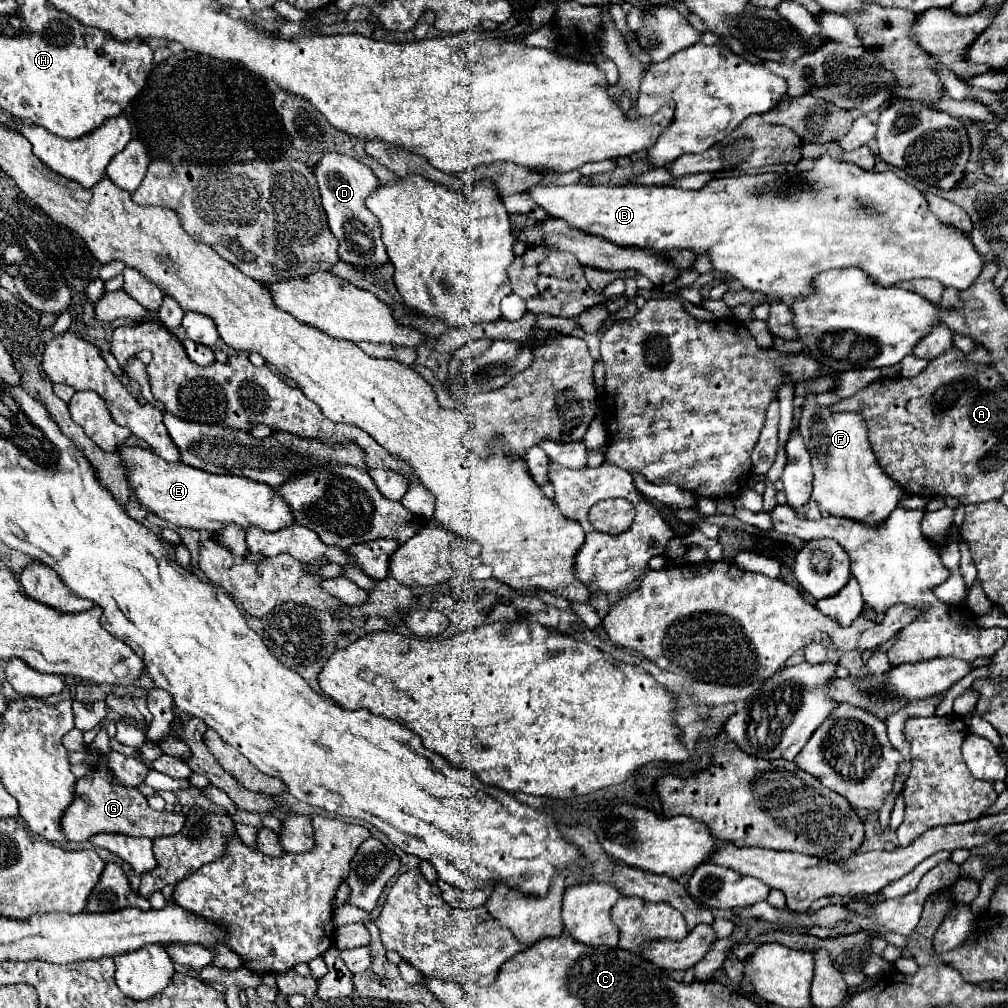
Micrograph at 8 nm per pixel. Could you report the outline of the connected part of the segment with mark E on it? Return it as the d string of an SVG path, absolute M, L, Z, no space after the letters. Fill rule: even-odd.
M121 444L119 452L129 468L129 482L139 502L175 526L219 532L227 524L237 524L243 530L249 530L249 526L259 526L265 532L275 532L285 526L293 526L295 522L291 506L261 482L253 482L241 476L209 474L183 462L171 464L155 452L141 450L137 446Z

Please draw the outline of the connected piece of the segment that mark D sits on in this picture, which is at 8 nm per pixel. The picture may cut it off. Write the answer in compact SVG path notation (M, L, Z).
M329 152L317 162L315 176L321 192L321 204L327 212L329 228L339 240L339 258L343 262L361 268L385 264L389 258L387 258L385 244L381 242L381 226L377 222L377 216L373 216L373 212L365 206L365 198L379 184L373 170L347 154Z

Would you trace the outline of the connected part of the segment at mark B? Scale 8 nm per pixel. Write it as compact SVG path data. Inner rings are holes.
M829 156L817 158L813 162L813 168L805 170L805 172L765 172L765 174L757 174L757 176L717 178L717 180L709 180L701 190L679 190L673 186L641 186L641 184L637 184L637 186L635 184L627 184L627 186L599 186L599 184L553 186L553 184L547 184L547 186L533 188L529 194L551 218L563 218L569 226L585 230L585 232L595 234L595 236L601 236L609 242L617 242L619 246L633 246L633 248L645 248L645 250L681 248L681 250L691 250L695 254L695 258L701 258L707 254L713 270L721 272L723 276L727 276L731 280L737 280L749 292L765 294L771 302L791 302L793 298L813 294L813 278L825 270L831 270L831 268L851 268L853 266L853 268L865 270L865 274L869 274L869 278L873 278L873 282L877 282L879 286L895 286L903 280L913 280L913 278L933 278L933 280L939 280L943 286L967 288L979 276L979 272L985 264L985 258L981 254L977 254L969 236L965 236L963 232L959 232L951 226L941 224L927 210L927 200L917 188L913 188L911 184L907 184L905 180L895 176L893 172L867 172L855 164L837 162Z

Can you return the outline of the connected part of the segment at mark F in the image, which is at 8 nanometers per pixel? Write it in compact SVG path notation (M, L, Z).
M805 394L799 432L807 444L813 464L813 500L831 516L843 516L867 524L883 522L901 498L902 488L877 464L867 440L867 424L857 412L831 412L817 404L817 394Z

